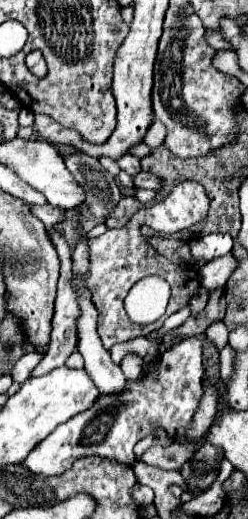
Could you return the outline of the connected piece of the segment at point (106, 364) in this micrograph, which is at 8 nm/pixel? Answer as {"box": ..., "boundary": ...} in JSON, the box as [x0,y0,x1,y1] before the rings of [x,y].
{"box":[76,286,128,394],"boundary":[[[80,286],[76,290],[76,296],[82,308],[82,316],[78,318],[78,352],[84,356],[86,372],[100,394],[122,394],[126,390],[128,378],[124,376],[120,366],[112,362],[108,350],[98,338],[98,312],[90,302],[90,294],[86,294],[86,288]]]}

